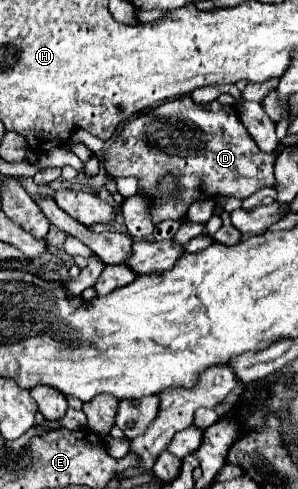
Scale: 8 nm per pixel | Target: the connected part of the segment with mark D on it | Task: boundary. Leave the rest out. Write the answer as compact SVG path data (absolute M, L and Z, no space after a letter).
M190 96L164 102L126 122L104 154L108 174L138 176L140 190L154 196L158 194L156 182L166 172L174 172L180 178L182 194L178 198L158 196L158 204L152 210L154 224L162 220L180 220L188 206L198 200L198 190L206 198L220 194L244 200L260 188L274 186L274 160L276 152L268 154L258 148L232 106L222 106L216 100L196 104Z

